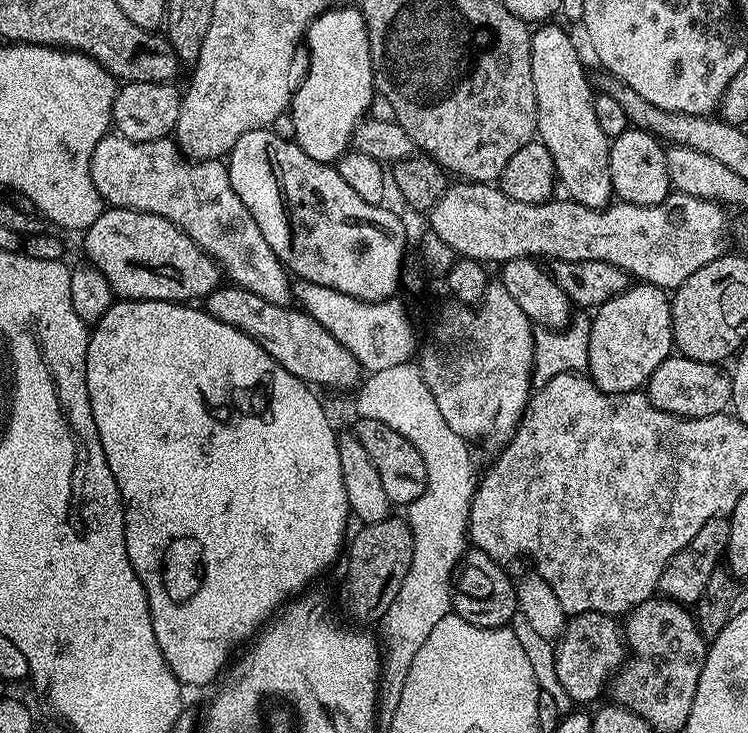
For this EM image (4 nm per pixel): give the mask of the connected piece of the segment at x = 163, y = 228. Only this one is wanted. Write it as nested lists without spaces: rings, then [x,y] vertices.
[[[109,207],[83,233],[87,263],[104,275],[122,300],[200,302],[222,284],[222,269],[181,228],[166,218]]]

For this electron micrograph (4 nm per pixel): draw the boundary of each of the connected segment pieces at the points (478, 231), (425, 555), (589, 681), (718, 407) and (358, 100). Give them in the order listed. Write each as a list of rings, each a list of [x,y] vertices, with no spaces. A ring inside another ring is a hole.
[[[453,183],[445,190],[443,198],[427,213],[426,219],[429,220],[428,224],[434,234],[437,235],[438,238],[442,238],[447,246],[452,247],[457,257],[466,260],[479,260],[481,262],[497,260],[497,262],[503,262],[505,260],[517,260],[523,256],[529,258],[541,258],[540,256],[545,256],[545,261],[548,262],[554,260],[569,260],[570,262],[586,262],[587,260],[593,260],[594,262],[610,262],[610,266],[618,266],[623,272],[628,273],[629,277],[635,278],[637,281],[652,284],[655,288],[675,290],[682,286],[682,282],[686,282],[686,278],[690,278],[690,274],[694,274],[694,270],[702,270],[702,266],[714,262],[729,251],[728,224],[730,228],[730,218],[728,222],[728,216],[724,213],[727,211],[725,211],[721,205],[717,204],[715,200],[703,200],[702,198],[694,198],[690,194],[682,194],[681,192],[673,191],[665,200],[658,202],[654,206],[634,206],[633,204],[625,204],[623,202],[613,202],[609,204],[607,208],[587,208],[567,198],[561,198],[561,200],[558,200],[558,198],[551,198],[542,201],[541,204],[514,202],[495,183],[456,183]]]
[[[409,362],[404,365],[388,367],[386,370],[369,372],[363,377],[356,396],[356,416],[361,420],[377,420],[386,422],[390,430],[398,430],[418,454],[426,462],[426,490],[422,498],[414,498],[412,504],[407,505],[406,519],[414,546],[410,558],[410,570],[406,570],[406,578],[402,582],[402,590],[394,602],[390,602],[390,610],[386,610],[383,620],[379,621],[379,639],[382,641],[382,671],[380,674],[380,687],[378,689],[378,708],[381,713],[391,714],[398,706],[398,698],[402,698],[402,686],[406,682],[406,674],[410,674],[410,666],[414,663],[414,657],[422,642],[426,642],[427,636],[432,633],[434,626],[442,622],[452,611],[452,593],[454,591],[454,577],[456,566],[460,557],[466,551],[468,538],[468,519],[472,509],[472,496],[478,487],[478,472],[476,476],[476,464],[472,461],[473,445],[462,439],[450,426],[446,426],[446,418],[442,418],[442,410],[438,410],[438,402],[434,402],[434,394],[430,394],[430,386],[426,386],[424,375],[415,363]]]
[[[597,612],[571,617],[554,647],[554,670],[558,670],[558,682],[562,682],[562,690],[570,694],[576,706],[588,706],[584,704],[594,703],[603,692],[605,695],[606,687],[626,659],[623,627],[613,617]]]
[[[679,354],[667,356],[662,366],[650,374],[646,395],[654,406],[658,406],[658,410],[675,416],[698,418],[728,412],[732,402],[732,377],[722,369],[720,364],[698,362]]]
[[[337,6],[323,12],[306,33],[306,48],[308,44],[308,73],[304,81],[293,91],[290,101],[290,117],[292,116],[292,132],[294,142],[314,162],[332,164],[349,151],[352,135],[356,133],[356,127],[360,121],[369,115],[368,107],[374,97],[374,70],[372,69],[372,47],[366,30],[364,15],[359,7],[343,8]]]

